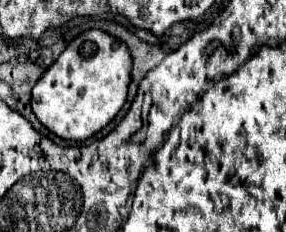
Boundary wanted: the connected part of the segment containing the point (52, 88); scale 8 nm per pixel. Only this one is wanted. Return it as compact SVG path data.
M90 29L78 35L44 71L32 89L30 107L38 121L54 135L70 141L86 141L122 109L128 95L130 69L132 59L126 43L116 41L104 31Z

